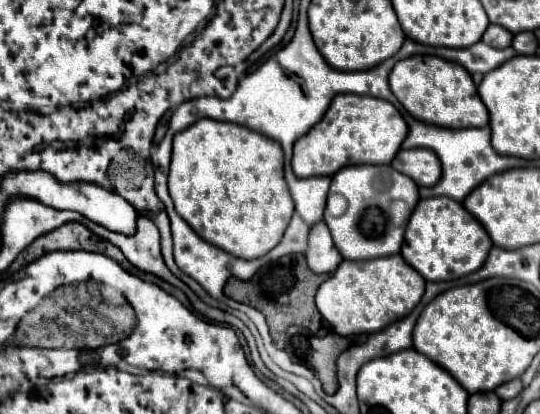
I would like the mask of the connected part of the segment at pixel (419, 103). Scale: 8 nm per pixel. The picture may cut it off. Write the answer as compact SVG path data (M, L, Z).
M438 56L404 58L390 72L390 88L402 106L420 122L430 122L444 128L488 126L488 110L484 108L470 74L456 62Z

